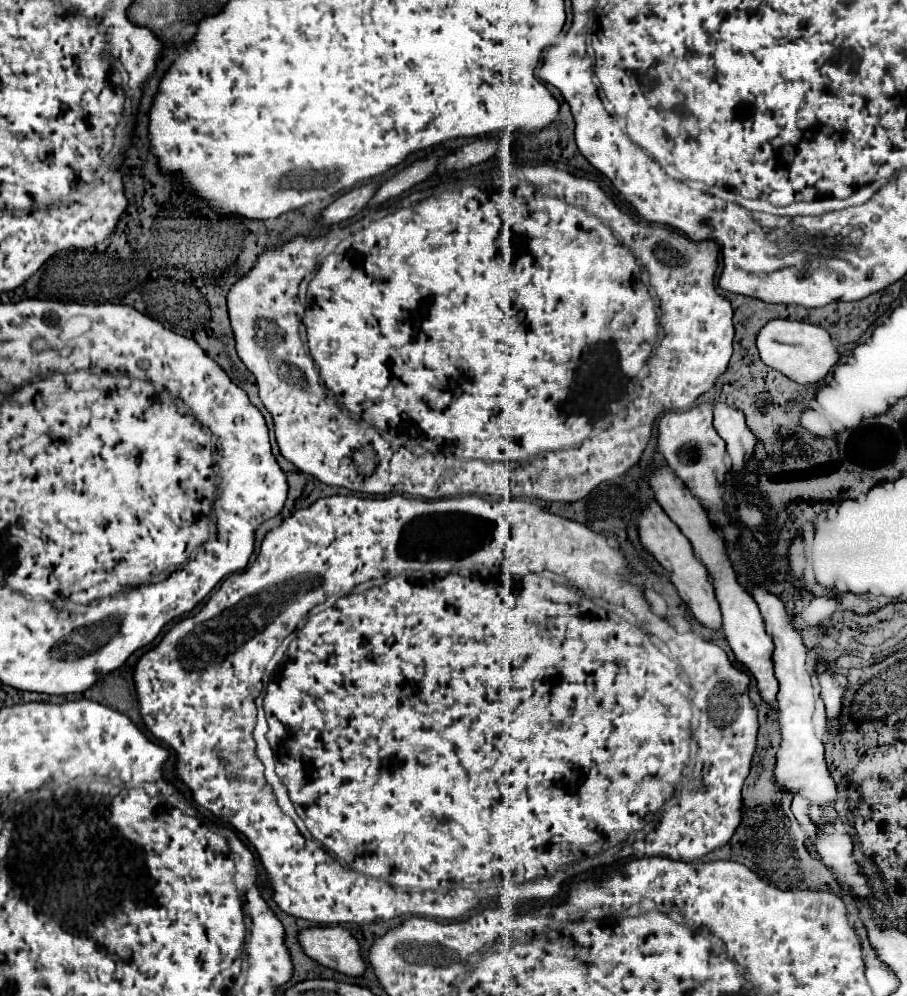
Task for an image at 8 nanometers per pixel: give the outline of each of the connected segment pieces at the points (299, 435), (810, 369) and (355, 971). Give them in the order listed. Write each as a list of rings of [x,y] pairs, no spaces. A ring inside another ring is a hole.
[[[504,133],[500,137],[482,137],[482,138],[496,138],[496,140],[500,140],[500,148],[488,158],[488,160],[484,160],[484,162],[478,162],[478,164],[472,164],[472,166],[468,166],[468,168],[462,168],[462,170],[450,170],[450,172],[434,172],[423,182],[415,185],[408,191],[407,198],[414,192],[420,190],[426,190],[426,188],[431,188],[439,185],[443,182],[443,178],[456,176],[458,182],[453,185],[451,182],[447,185],[447,189],[443,192],[439,193],[438,196],[430,196],[430,198],[426,198],[426,200],[422,200],[422,202],[418,202],[418,204],[407,206],[408,208],[416,208],[416,210],[408,210],[408,214],[404,212],[404,210],[400,210],[400,212],[392,212],[392,214],[388,214],[388,216],[384,216],[384,218],[380,218],[380,220],[372,220],[370,222],[370,226],[366,226],[366,228],[362,228],[362,230],[358,230],[358,232],[354,232],[352,236],[348,236],[346,240],[342,240],[338,246],[336,246],[336,250],[334,252],[330,252],[324,260],[322,260],[322,264],[320,264],[320,272],[316,272],[316,280],[312,280],[312,284],[308,284],[308,290],[306,290],[306,310],[304,310],[304,316],[302,316],[302,322],[304,322],[304,326],[306,326],[306,346],[308,346],[308,352],[306,352],[306,348],[304,348],[304,344],[302,344],[302,338],[300,338],[300,332],[298,332],[298,326],[300,326],[300,322],[298,322],[298,310],[296,310],[296,302],[298,302],[298,286],[300,286],[300,280],[304,280],[304,276],[308,276],[308,274],[312,274],[314,270],[316,270],[318,263],[324,253],[324,247],[326,243],[326,237],[314,237],[310,238],[310,236],[304,236],[304,234],[298,234],[298,236],[294,236],[292,240],[288,240],[288,242],[284,242],[282,246],[270,246],[270,248],[266,248],[260,256],[256,256],[256,264],[228,290],[228,294],[226,294],[226,302],[228,302],[228,314],[230,314],[230,324],[232,324],[232,332],[234,332],[234,340],[236,340],[236,352],[238,352],[238,356],[240,356],[240,360],[246,364],[246,368],[256,376],[256,384],[258,384],[258,388],[260,388],[260,400],[264,402],[264,406],[268,408],[268,412],[272,414],[272,418],[274,418],[274,424],[276,424],[276,442],[278,442],[278,448],[280,448],[280,454],[288,460],[288,462],[292,462],[300,472],[306,472],[306,474],[310,474],[310,476],[314,476],[316,480],[320,480],[322,484],[328,484],[328,486],[342,486],[342,488],[348,488],[348,490],[354,490],[354,492],[364,492],[364,494],[372,494],[372,496],[386,496],[386,494],[408,494],[408,496],[422,496],[422,498],[426,498],[426,500],[440,500],[440,498],[448,498],[448,496],[470,496],[470,494],[476,494],[476,496],[496,496],[496,498],[544,498],[544,500],[554,500],[554,502],[576,502],[576,500],[582,500],[582,498],[586,498],[600,482],[608,482],[608,480],[614,480],[614,478],[620,478],[620,476],[624,476],[632,466],[636,466],[638,464],[638,460],[640,460],[640,456],[642,456],[642,452],[644,452],[644,448],[648,446],[648,442],[650,442],[650,436],[652,436],[652,424],[654,424],[654,420],[656,418],[660,418],[662,416],[662,412],[666,412],[666,410],[688,410],[694,402],[696,402],[696,398],[698,396],[702,396],[704,392],[708,392],[712,386],[714,386],[714,382],[716,382],[716,378],[728,368],[728,362],[730,362],[730,356],[732,356],[732,340],[734,340],[734,324],[732,324],[732,306],[730,306],[730,300],[728,298],[724,298],[724,296],[720,296],[718,292],[716,292],[716,286],[714,286],[714,276],[716,276],[716,270],[718,270],[718,244],[716,242],[712,242],[712,240],[706,240],[706,242],[692,242],[692,240],[688,240],[686,236],[682,236],[682,234],[678,234],[676,230],[672,230],[672,228],[664,228],[664,226],[656,226],[656,224],[640,224],[638,222],[638,218],[634,218],[634,216],[630,216],[628,212],[624,212],[624,210],[620,210],[618,206],[616,206],[616,202],[594,182],[594,180],[588,180],[588,178],[580,178],[580,176],[574,176],[574,174],[570,174],[570,172],[566,172],[566,170],[558,170],[558,168],[552,168],[552,166],[530,166],[530,168],[524,168],[524,178],[521,176],[522,167],[514,163],[513,159],[513,142],[514,136],[508,133]],[[548,184],[548,192],[550,194],[554,194],[554,196],[546,196],[544,194],[544,186]],[[466,186],[476,186],[481,190],[482,188],[485,190],[485,196],[488,196],[488,200],[486,202],[478,202],[478,204],[468,204],[468,200],[472,200],[472,196],[468,198],[468,194],[460,194],[460,191],[467,192]],[[646,362],[648,362],[648,366],[650,366],[650,372],[648,372],[648,376],[644,378],[644,382],[640,380],[630,380],[630,378],[634,378],[634,376],[640,376],[640,372],[642,372],[642,368],[646,366]],[[322,380],[324,380],[324,384],[326,384],[326,388],[328,389],[328,394],[336,398],[340,404],[336,404],[336,400],[332,400],[330,398],[330,402],[328,402],[328,394],[326,394],[326,390],[322,388]],[[609,413],[609,427],[608,430],[604,430],[604,432],[600,432],[598,436],[594,436],[594,438],[590,438],[590,422],[598,422],[600,418],[604,418],[606,414]],[[372,426],[380,432],[380,434],[390,434],[394,440],[398,440],[398,444],[400,446],[404,446],[404,448],[408,448],[408,450],[400,450],[400,452],[396,452],[396,450],[392,450],[390,446],[386,446],[386,440],[372,428]],[[362,444],[370,444],[374,450],[376,450],[376,454],[378,454],[378,462],[376,462],[376,470],[370,474],[370,476],[362,476],[360,472],[358,472],[358,468],[354,466],[354,462],[352,462],[352,454],[358,450],[358,448],[362,448]],[[426,450],[430,450],[430,452],[436,452],[436,454],[424,454],[424,456],[416,456],[416,454],[412,454],[412,452],[416,452],[416,454],[420,454],[420,452],[426,452]]]
[[[770,320],[758,334],[756,346],[760,350],[760,358],[766,366],[786,374],[790,380],[806,386],[818,384],[828,376],[828,372],[840,360],[838,346],[830,338],[830,334],[822,326],[814,326],[808,322],[790,322],[790,320]]]
[[[342,926],[306,928],[300,932],[300,944],[312,960],[346,976],[358,978],[368,968],[358,940]]]

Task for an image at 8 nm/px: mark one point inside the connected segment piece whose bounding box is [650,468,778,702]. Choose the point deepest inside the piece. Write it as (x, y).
(744, 628)

